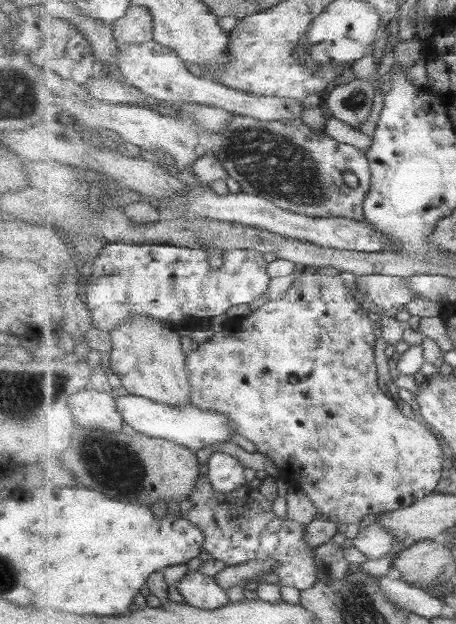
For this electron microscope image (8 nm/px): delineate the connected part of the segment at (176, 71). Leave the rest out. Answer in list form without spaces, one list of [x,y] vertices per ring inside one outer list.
[[[150,41],[139,45],[124,45],[119,47],[120,71],[124,77],[150,97],[170,102],[172,107],[180,109],[182,105],[196,103],[220,107],[234,114],[242,114],[264,121],[282,121],[282,119],[298,119],[304,115],[304,104],[294,98],[259,97],[246,91],[233,89],[224,83],[219,83],[209,77],[196,77],[188,69],[186,61],[170,47],[165,47],[158,41]]]

